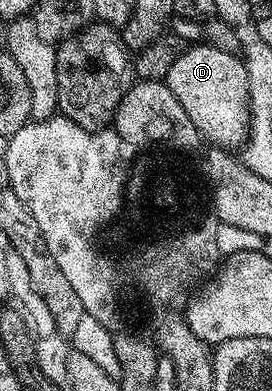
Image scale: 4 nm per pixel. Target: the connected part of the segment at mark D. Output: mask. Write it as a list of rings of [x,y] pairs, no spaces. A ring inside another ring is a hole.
[[[190,45],[183,50],[181,55],[172,61],[172,69],[168,69],[165,83],[176,93],[176,101],[184,105],[184,113],[192,121],[203,140],[223,148],[233,148],[233,143],[241,144],[247,138],[250,123],[250,107],[246,93],[246,65],[234,51],[225,51],[205,45]]]

